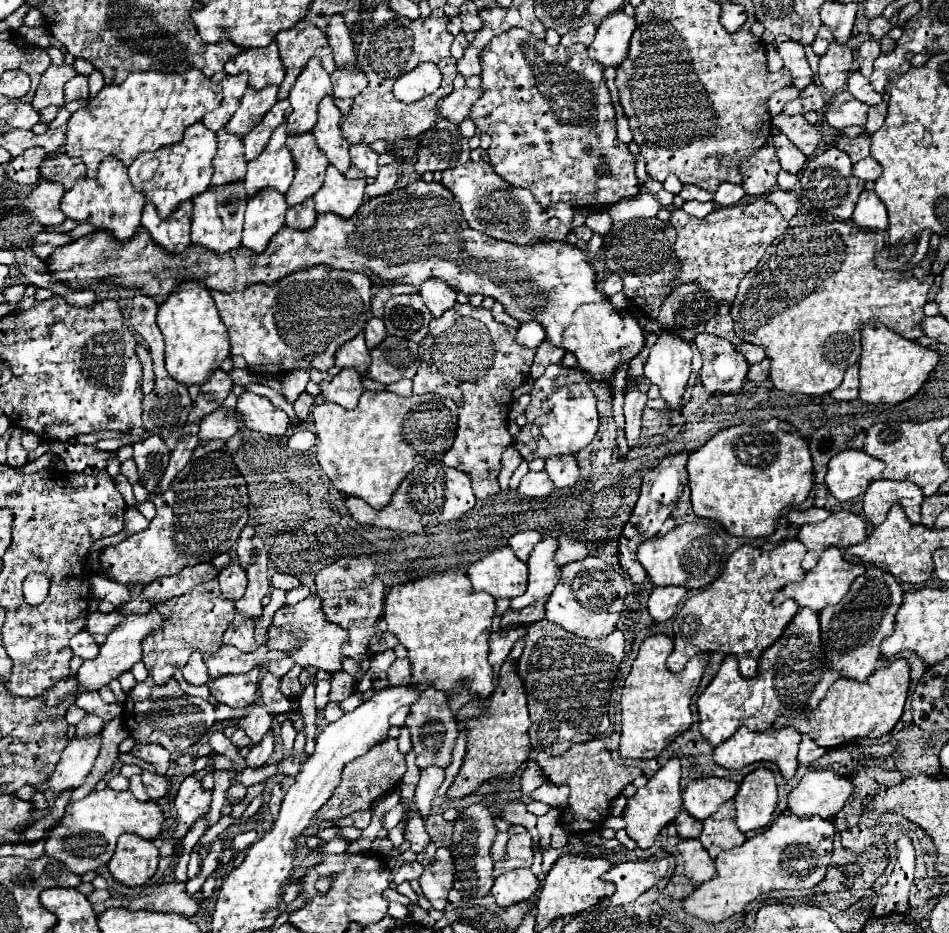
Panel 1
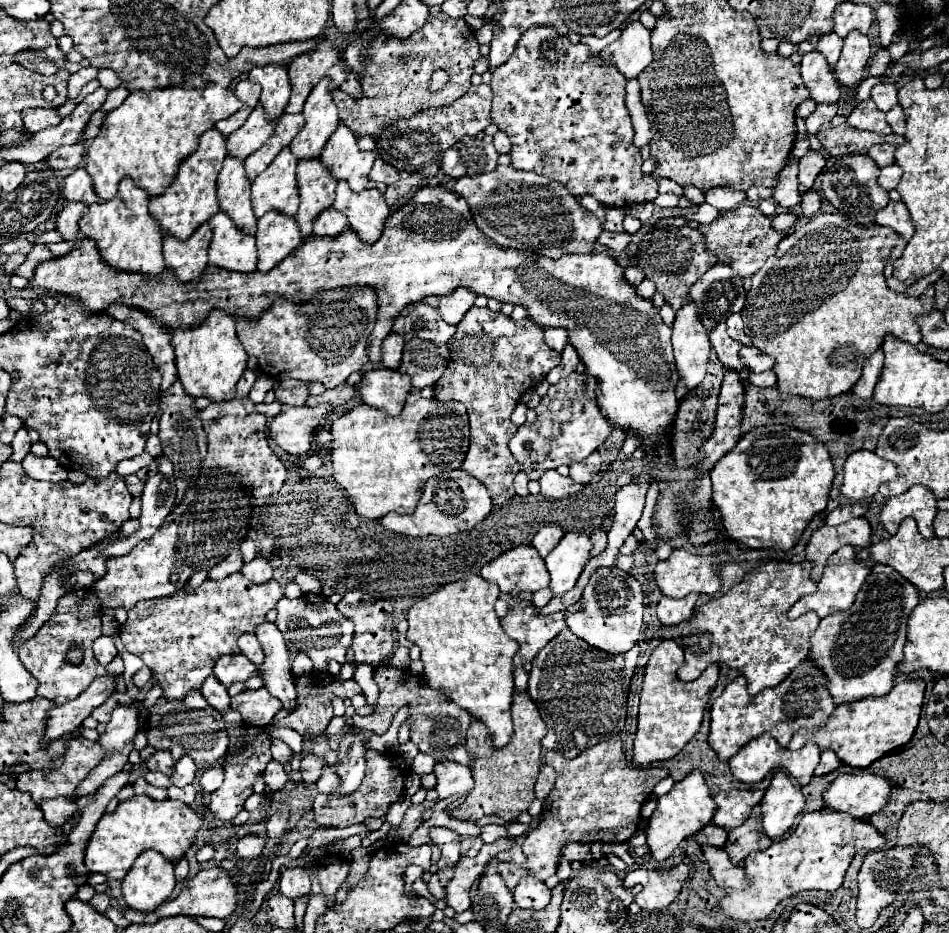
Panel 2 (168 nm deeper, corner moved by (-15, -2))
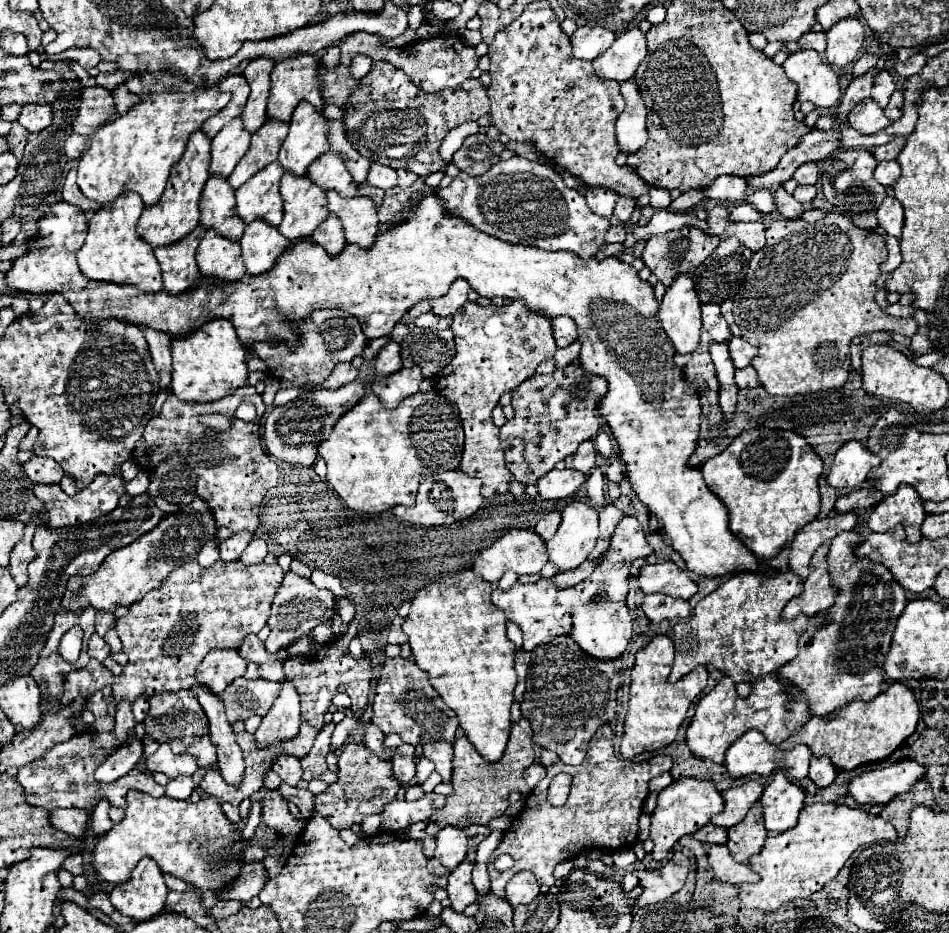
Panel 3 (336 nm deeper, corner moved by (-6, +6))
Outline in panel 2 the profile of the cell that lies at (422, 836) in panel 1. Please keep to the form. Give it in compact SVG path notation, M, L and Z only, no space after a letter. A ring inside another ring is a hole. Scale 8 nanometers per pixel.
M430 827L430 839L432 843L442 851L442 857L438 861L438 867L454 865L458 861L460 853L460 837L458 833L446 829L446 827Z

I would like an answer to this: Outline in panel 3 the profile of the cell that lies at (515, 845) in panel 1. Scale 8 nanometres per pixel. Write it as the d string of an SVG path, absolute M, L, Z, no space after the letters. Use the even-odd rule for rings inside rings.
M607 725L597 729L597 733L589 743L587 757L577 767L565 765L553 751L547 751L547 749L541 751L539 763L545 765L547 777L531 791L523 811L515 817L511 827L505 831L499 847L489 857L487 869L493 883L491 889L497 897L505 895L507 881L519 871L531 871L537 877L539 885L553 885L555 883L553 867L561 861L577 857L581 851L585 851L585 847L605 849L613 853L619 849L629 849L635 843L639 835L639 815L643 811L643 801L649 795L649 781L669 771L673 761L669 755L655 755L649 761L637 763L637 765L631 761L623 761L615 755L613 743L605 731L611 731L611 729ZM559 771L569 773L573 777L573 785L571 785L567 805L551 807L551 803L547 801L547 787ZM501 853L509 853L515 859L515 865L509 871L497 873L493 869L493 861Z

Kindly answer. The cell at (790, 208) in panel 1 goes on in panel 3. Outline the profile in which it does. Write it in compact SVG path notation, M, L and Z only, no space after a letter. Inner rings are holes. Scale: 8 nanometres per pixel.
M799 185L799 187L795 189L793 197L795 197L797 201L801 201L803 205L809 205L809 203L813 201L815 193L817 193L817 189L815 189L815 187L811 187L811 185Z

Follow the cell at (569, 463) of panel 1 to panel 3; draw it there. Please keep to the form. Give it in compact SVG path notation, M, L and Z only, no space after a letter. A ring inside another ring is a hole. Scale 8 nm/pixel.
M591 439L583 441L579 445L579 449L565 459L565 463L569 469L575 469L575 471L581 471L583 475L589 475L589 471L597 465L597 449L595 449L593 441Z

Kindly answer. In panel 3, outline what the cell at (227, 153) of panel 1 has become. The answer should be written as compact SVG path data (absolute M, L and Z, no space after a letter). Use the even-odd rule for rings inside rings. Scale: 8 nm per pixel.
M209 177L201 201L199 201L199 213L201 213L201 225L205 229L217 231L217 235L239 241L243 237L245 223L239 221L235 213L235 191L229 187L227 179L223 177Z

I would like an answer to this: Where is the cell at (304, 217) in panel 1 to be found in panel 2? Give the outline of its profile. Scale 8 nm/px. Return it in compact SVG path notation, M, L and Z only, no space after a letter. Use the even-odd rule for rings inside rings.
M328 207L328 209L324 209L324 211L314 219L312 233L314 233L314 235L330 235L330 237L336 237L336 235L340 235L346 227L348 227L346 217L344 217L342 213L338 213L336 209Z

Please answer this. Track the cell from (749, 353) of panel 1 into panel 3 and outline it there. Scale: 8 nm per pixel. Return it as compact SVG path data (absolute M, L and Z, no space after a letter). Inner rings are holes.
M731 337L729 339L729 353L731 353L731 359L733 359L733 365L737 369L743 369L751 363L751 359L755 357L757 353L757 347L749 345L745 339L741 337Z

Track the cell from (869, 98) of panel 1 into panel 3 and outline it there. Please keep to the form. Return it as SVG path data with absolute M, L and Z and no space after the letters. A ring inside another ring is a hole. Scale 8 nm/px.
M887 71L877 73L877 75L875 75L875 79L873 79L871 99L875 99L875 101L885 109L893 91L895 91L895 81L893 81L893 77L891 77Z

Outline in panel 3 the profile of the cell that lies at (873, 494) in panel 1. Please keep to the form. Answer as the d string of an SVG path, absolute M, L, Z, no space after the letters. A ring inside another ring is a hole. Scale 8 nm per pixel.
M901 485L897 493L887 495L869 517L869 529L885 533L895 525L903 525L909 543L921 539L921 523L927 517L921 497L909 485Z

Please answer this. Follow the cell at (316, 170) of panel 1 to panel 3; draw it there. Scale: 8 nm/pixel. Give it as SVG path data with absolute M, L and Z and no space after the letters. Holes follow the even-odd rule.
M289 173L283 175L279 191L283 199L283 221L277 229L281 235L289 241L311 237L329 215L325 191L307 177L291 177Z

